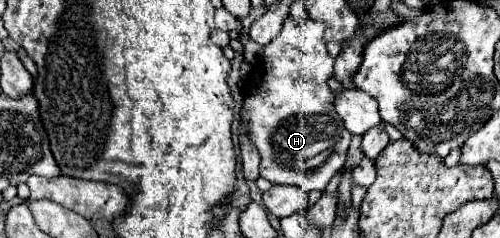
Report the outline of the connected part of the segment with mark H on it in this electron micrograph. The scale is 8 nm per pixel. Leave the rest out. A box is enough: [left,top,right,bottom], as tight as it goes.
[245,17,351,193]

